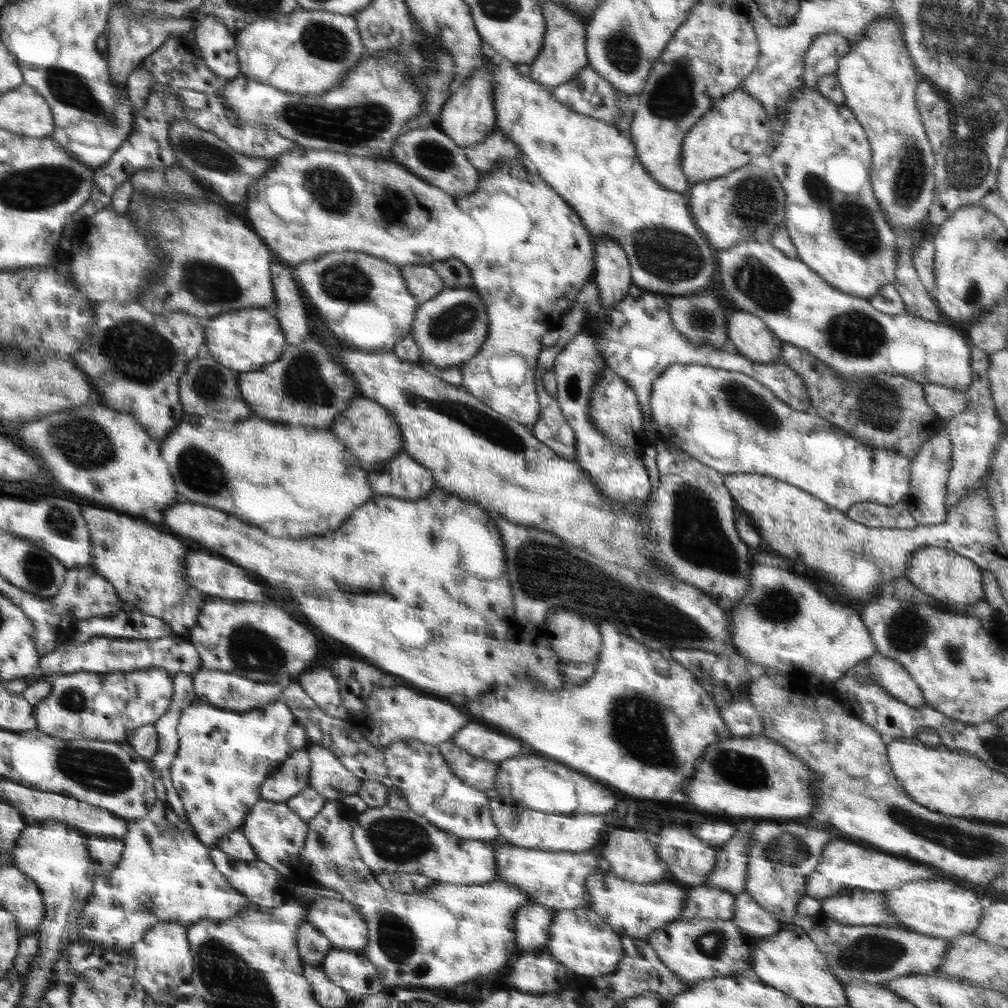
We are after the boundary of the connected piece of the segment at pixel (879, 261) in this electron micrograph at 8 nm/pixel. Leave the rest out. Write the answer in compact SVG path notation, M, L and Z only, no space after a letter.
M803 86L793 95L787 100L782 137L774 151L768 154L773 173L786 193L784 226L796 247L798 259L838 291L868 299L882 286L894 282L899 253L896 236L884 220L872 190L872 153L866 131L846 105L833 103L815 88Z

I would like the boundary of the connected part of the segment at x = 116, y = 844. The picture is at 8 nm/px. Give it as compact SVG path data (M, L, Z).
M89 835L89 852L96 863L97 871L112 871L124 855L122 839Z

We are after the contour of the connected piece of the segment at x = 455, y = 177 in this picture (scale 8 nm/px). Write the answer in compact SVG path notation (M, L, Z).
M436 128L408 130L394 140L391 159L406 167L414 175L432 183L447 193L466 196L478 188L482 173L466 158L466 149L458 147L448 135Z

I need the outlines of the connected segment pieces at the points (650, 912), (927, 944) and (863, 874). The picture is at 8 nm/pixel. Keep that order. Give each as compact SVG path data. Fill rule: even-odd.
M604 871L596 872L586 878L590 891L590 908L620 936L646 939L652 932L664 929L669 923L680 919L686 904L686 891L680 886L666 882L660 884L638 884L616 878Z
M822 911L816 914L799 917L798 925L805 934L818 945L818 949L824 953L828 965L834 971L834 977L844 984L854 981L868 981L870 984L887 983L894 978L906 975L930 975L936 973L936 968L944 962L944 956L950 948L950 940L942 937L934 937L916 931L894 928L894 926L854 926L842 924L824 915Z
M834 838L828 842L819 866L810 876L806 876L806 894L820 900L830 896L842 896L842 894L846 894L846 890L852 890L852 888L888 892L888 890L900 888L906 882L938 880L940 878L936 872L932 872L926 866L914 866L914 864L898 860L898 858L900 857L894 858L894 856L876 848L856 846L856 844Z

